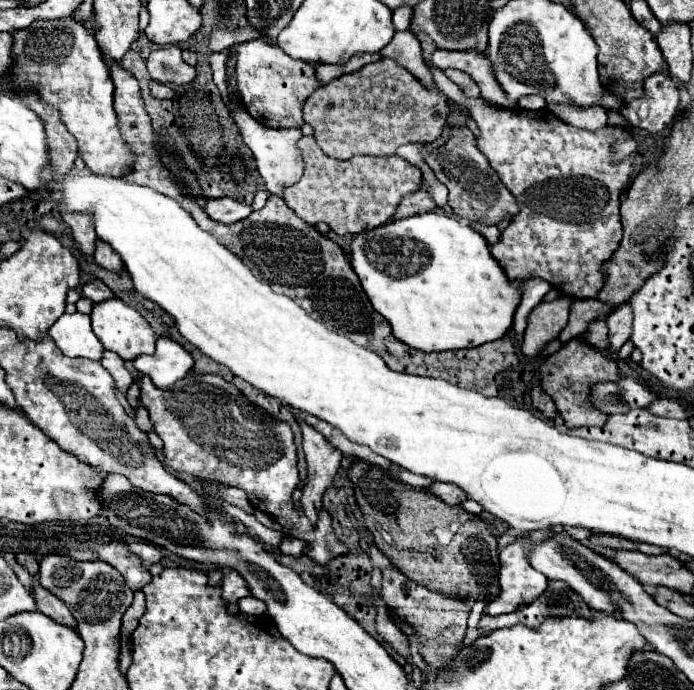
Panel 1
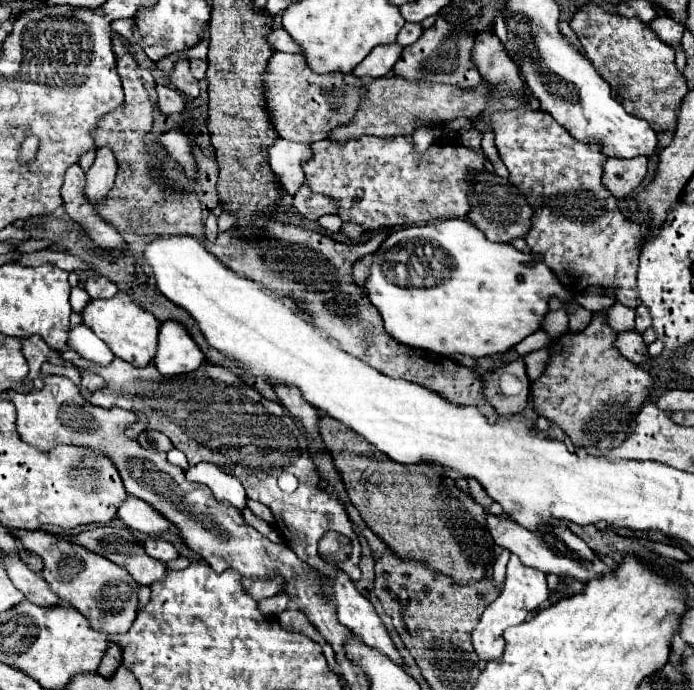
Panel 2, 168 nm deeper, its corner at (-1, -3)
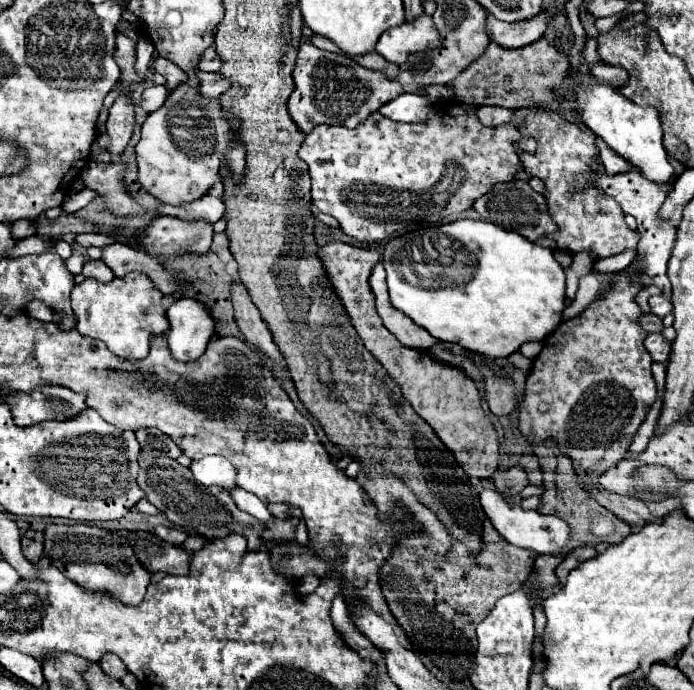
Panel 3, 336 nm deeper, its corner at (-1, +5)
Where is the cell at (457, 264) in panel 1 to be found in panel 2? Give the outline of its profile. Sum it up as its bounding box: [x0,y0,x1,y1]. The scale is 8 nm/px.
[365,218,573,358]

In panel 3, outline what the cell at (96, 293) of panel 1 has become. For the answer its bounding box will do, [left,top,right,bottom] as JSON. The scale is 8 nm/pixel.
[83,260,115,282]

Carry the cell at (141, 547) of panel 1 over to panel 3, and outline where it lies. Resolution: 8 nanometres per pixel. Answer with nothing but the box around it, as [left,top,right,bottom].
[155,526,189,546]

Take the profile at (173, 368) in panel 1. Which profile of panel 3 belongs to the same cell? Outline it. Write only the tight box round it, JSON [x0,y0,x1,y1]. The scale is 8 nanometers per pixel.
[167,298,215,362]

